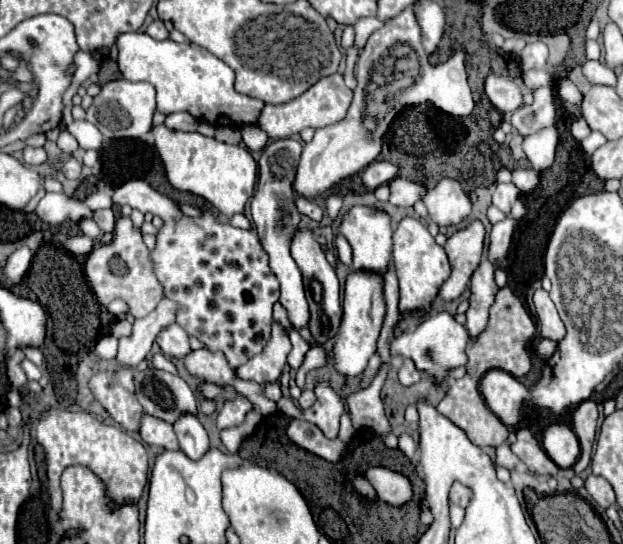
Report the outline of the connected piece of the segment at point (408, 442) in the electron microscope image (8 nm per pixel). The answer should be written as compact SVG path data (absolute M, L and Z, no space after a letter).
M404 433L399 437L398 448L408 457L410 460L414 460L418 456L418 444L414 439Z

